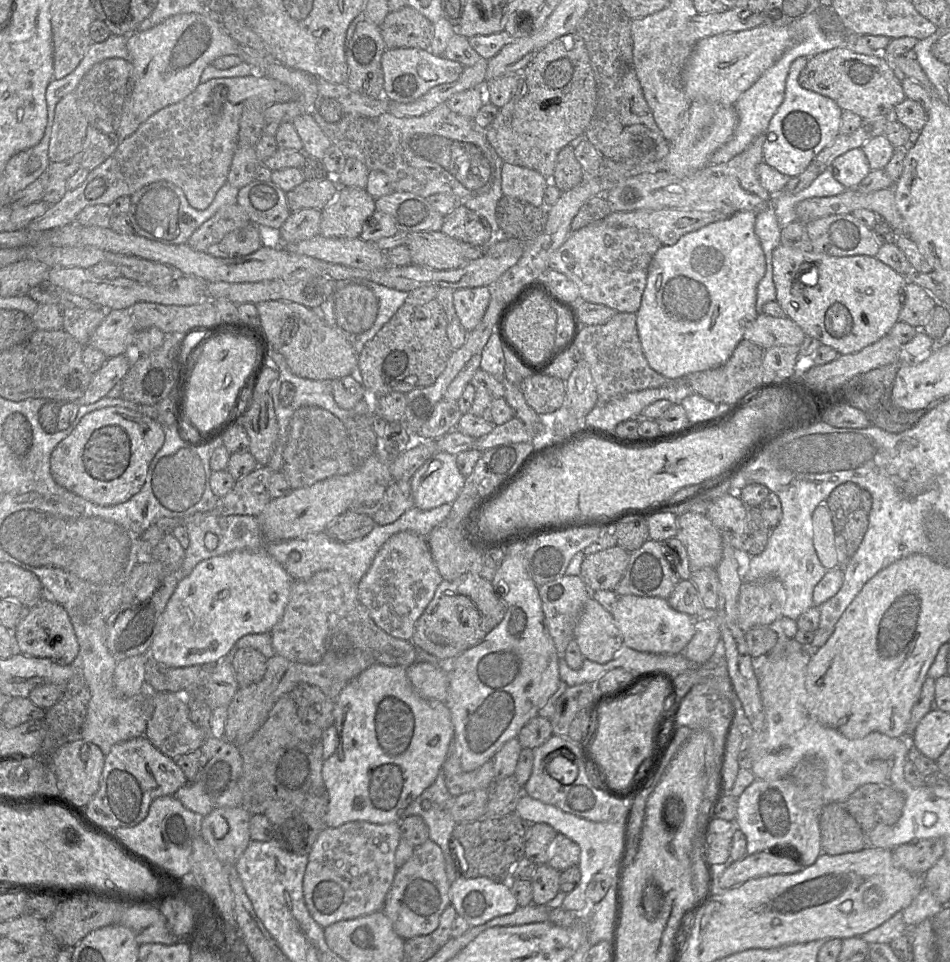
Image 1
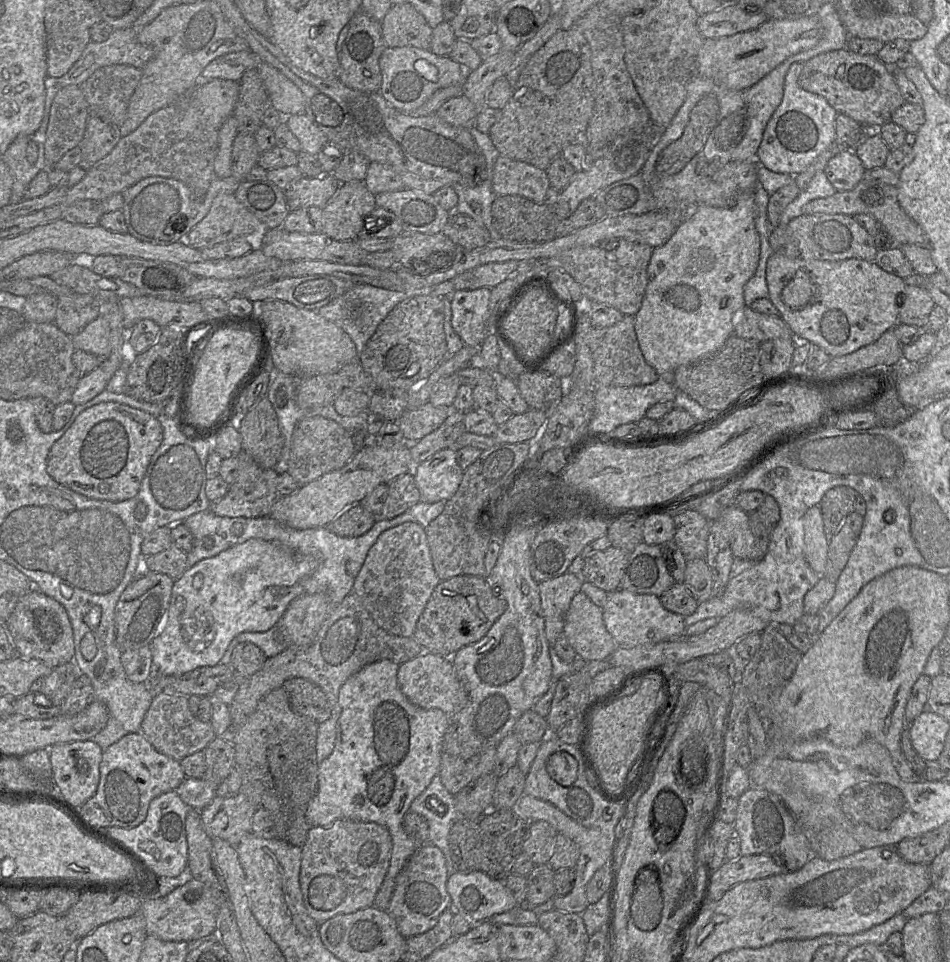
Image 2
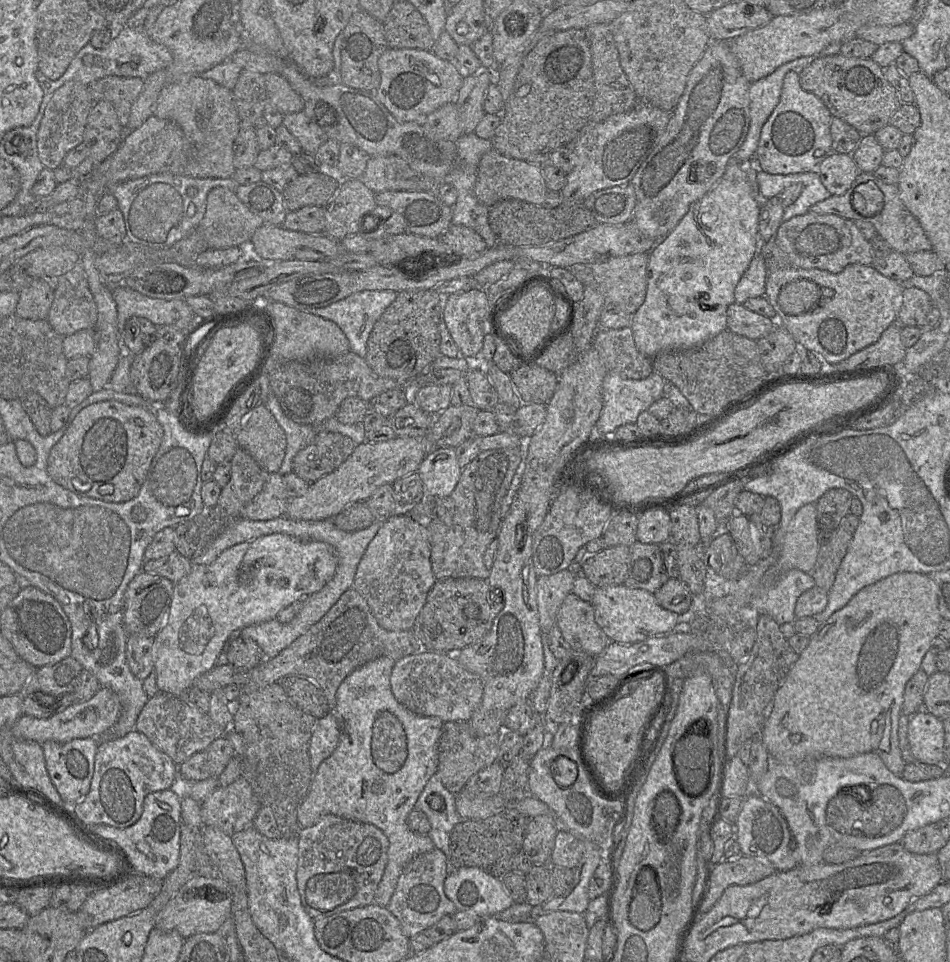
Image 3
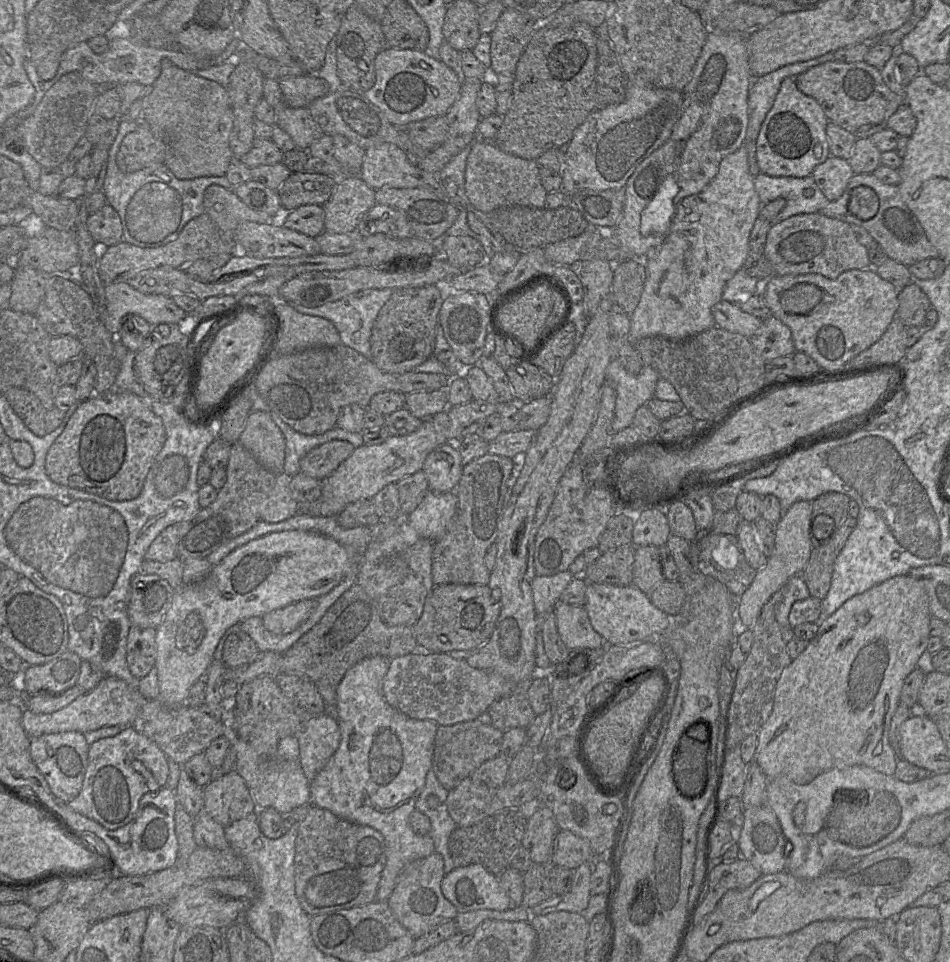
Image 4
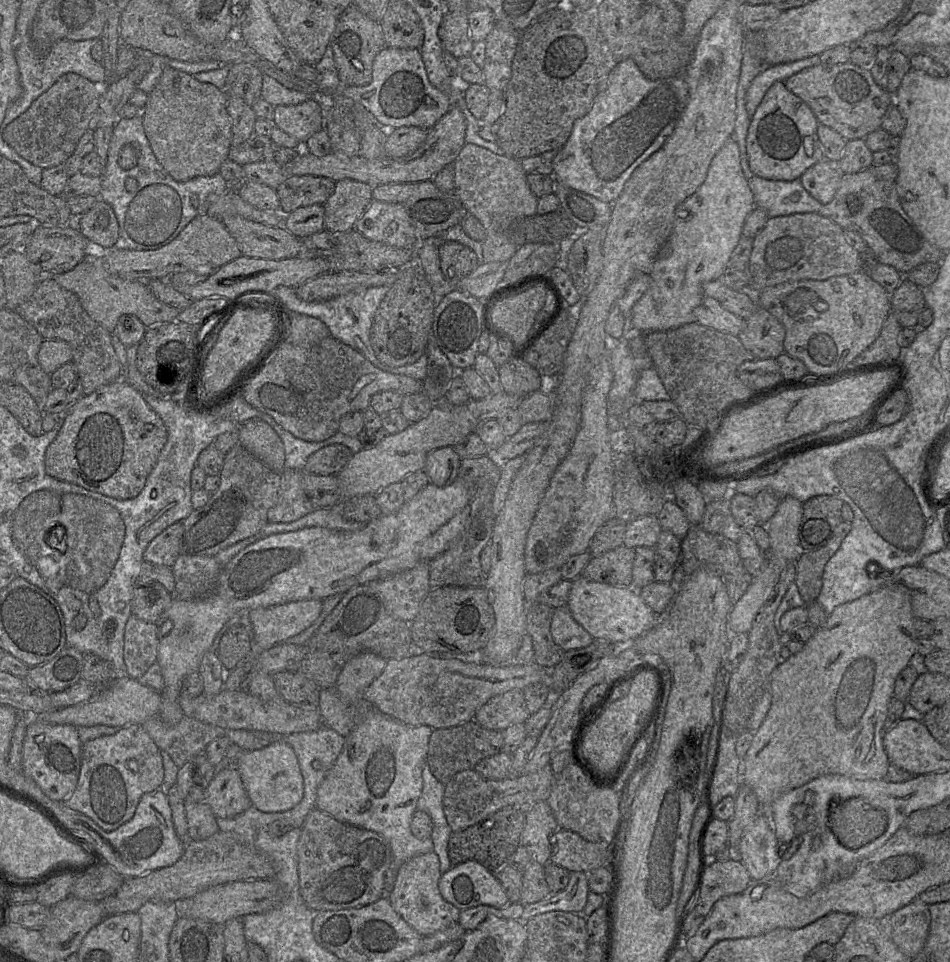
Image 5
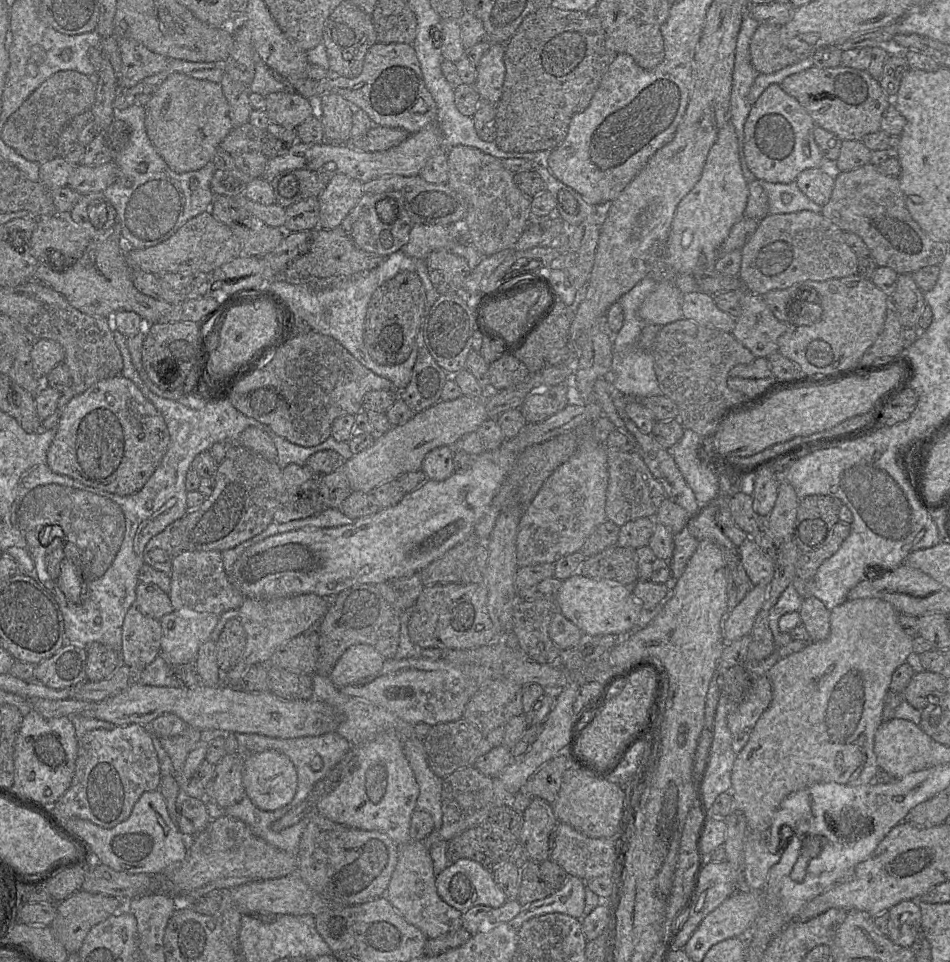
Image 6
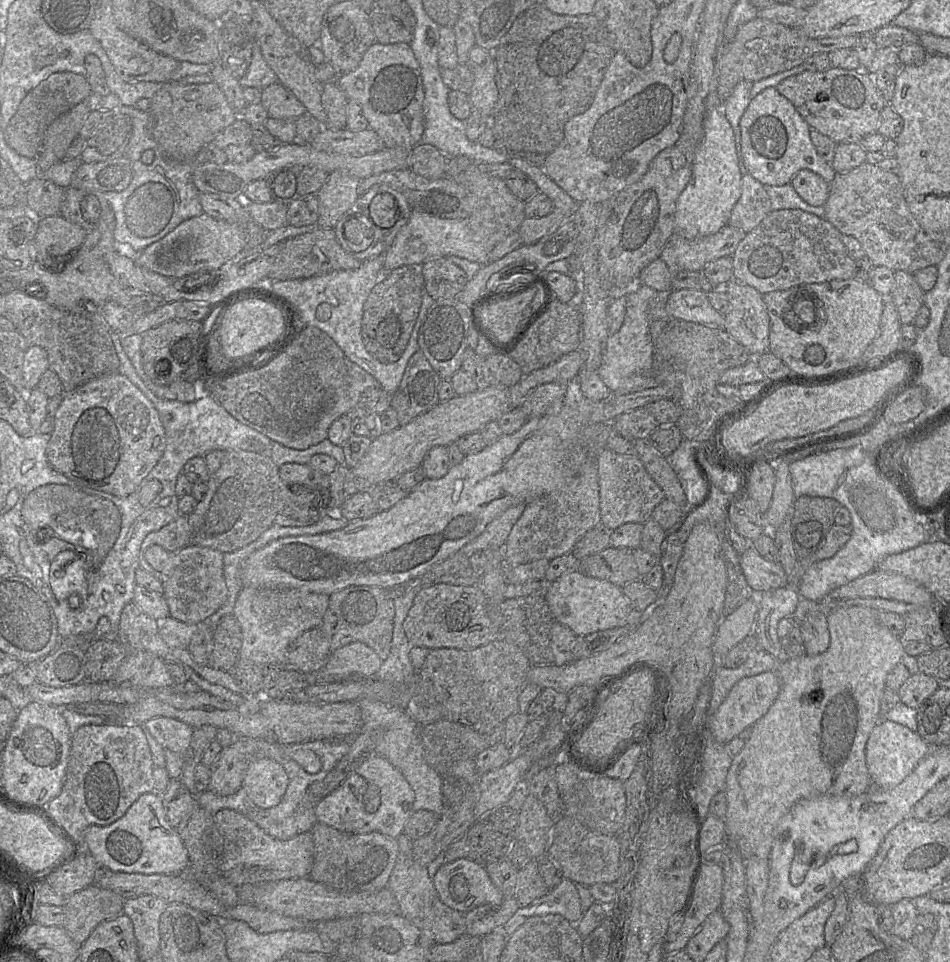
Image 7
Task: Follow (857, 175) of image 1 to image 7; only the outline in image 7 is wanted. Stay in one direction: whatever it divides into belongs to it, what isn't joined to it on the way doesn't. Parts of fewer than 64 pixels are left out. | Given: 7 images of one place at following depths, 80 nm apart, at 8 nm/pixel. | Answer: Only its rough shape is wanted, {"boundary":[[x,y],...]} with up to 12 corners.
{"boundary":[[808,169],[790,184],[811,206],[824,206],[831,184]]}

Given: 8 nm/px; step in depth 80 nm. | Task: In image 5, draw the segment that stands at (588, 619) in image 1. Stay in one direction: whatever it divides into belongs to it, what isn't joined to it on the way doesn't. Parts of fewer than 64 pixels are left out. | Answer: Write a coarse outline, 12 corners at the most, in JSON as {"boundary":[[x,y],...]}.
{"boundary":[[566,606],[554,610],[550,630],[564,651],[594,641]]}

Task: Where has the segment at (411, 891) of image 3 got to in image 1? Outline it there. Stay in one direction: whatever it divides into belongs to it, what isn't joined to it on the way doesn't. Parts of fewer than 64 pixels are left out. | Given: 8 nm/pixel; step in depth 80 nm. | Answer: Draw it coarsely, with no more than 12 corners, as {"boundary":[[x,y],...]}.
{"boundary":[[428,839],[397,869],[382,912],[404,940],[430,934],[451,904]]}

